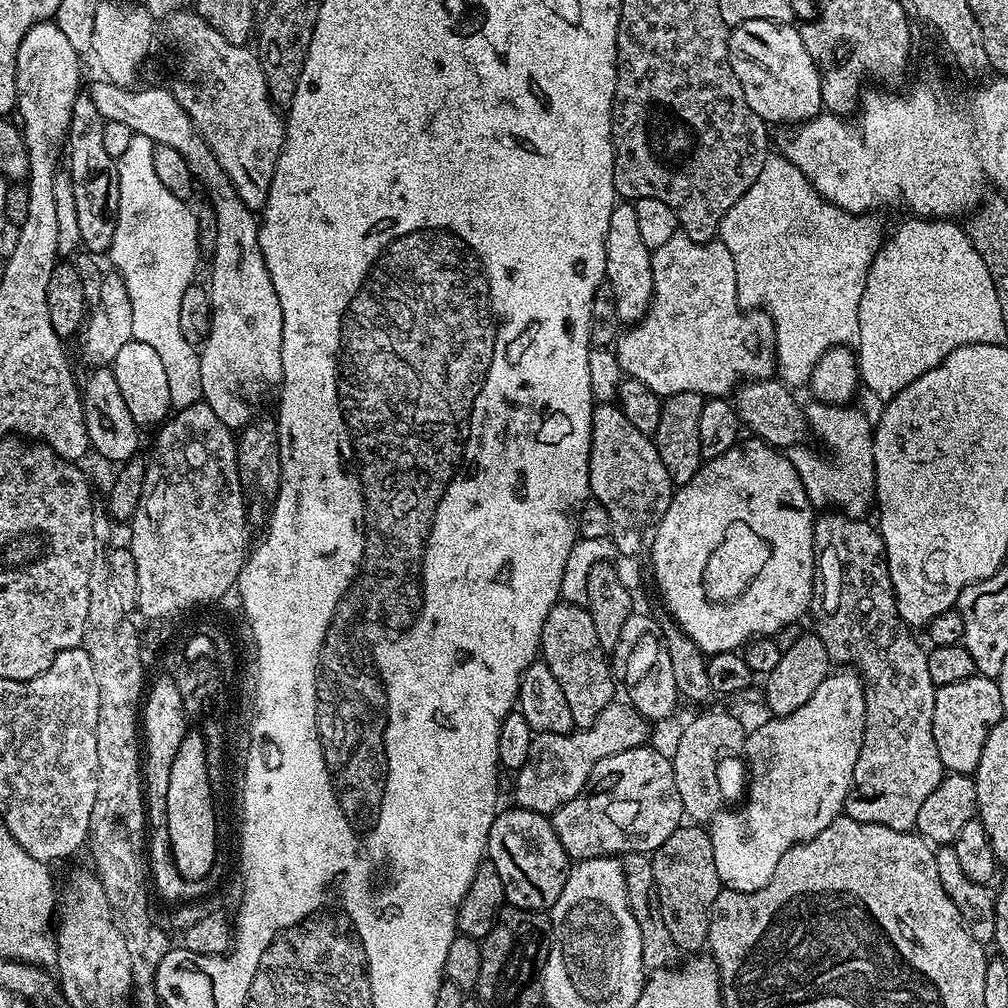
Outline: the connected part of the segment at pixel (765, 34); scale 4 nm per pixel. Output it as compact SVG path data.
M747 20L735 25L728 33L728 61L738 82L742 82L742 94L746 94L750 110L754 110L754 114L758 114L758 118L762 118L769 125L796 126L821 115L820 70L810 58L810 54L806 54L806 46L802 46L799 27L776 24L772 20Z

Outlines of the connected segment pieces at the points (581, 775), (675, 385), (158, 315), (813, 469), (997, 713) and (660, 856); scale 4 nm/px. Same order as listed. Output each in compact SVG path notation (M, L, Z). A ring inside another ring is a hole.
M627 702L608 704L588 728L566 734L533 735L528 760L515 773L516 800L519 807L535 812L557 812L570 798L584 789L590 770L610 754L622 754L627 748L643 748L649 743L653 725L642 713Z
M678 230L670 242L653 251L652 273L654 290L647 314L614 345L625 377L646 382L661 398L683 392L724 398L741 382L767 380L777 371L773 341L760 340L744 317L736 297L734 258L719 238L699 244Z
M133 135L126 154L116 161L118 174L118 214L112 246L107 259L112 259L115 271L126 282L126 294L130 294L130 310L134 312L132 338L144 342L158 354L166 376L169 378L170 404L179 410L191 404L201 403L202 382L200 381L200 353L186 338L182 338L182 326L178 326L178 313L182 303L182 293L196 279L196 267L202 253L198 242L198 222L196 212L188 209L185 201L174 198L166 186L162 186L154 170L154 141L148 136Z
M812 402L806 408L806 424L818 439L826 442L836 450L838 465L822 461L805 446L797 446L791 449L790 459L795 466L800 480L806 486L813 486L820 480L820 502L826 508L834 505L843 510L845 515L856 519L863 519L869 514L868 510L875 503L876 497L876 471L873 468L872 434L874 431L871 419L853 405L822 404ZM832 502L834 504L829 504Z
M977 674L966 678L966 682L937 688L932 719L934 746L938 746L938 758L942 758L945 770L952 774L975 773L990 730L994 730L996 723L1005 716L999 686L993 677Z
M681 826L651 853L652 886L658 918L670 930L670 938L684 954L696 954L707 945L708 920L714 898L722 891L718 866L714 866L711 835L700 826Z

